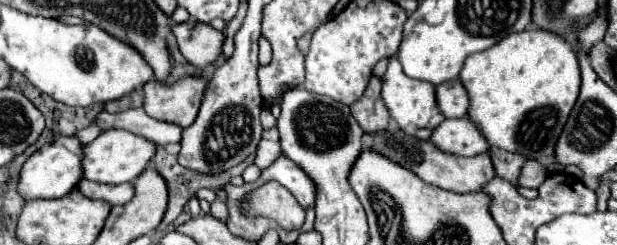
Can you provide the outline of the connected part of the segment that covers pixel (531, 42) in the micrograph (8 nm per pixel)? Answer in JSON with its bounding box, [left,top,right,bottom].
[460,28,580,162]

